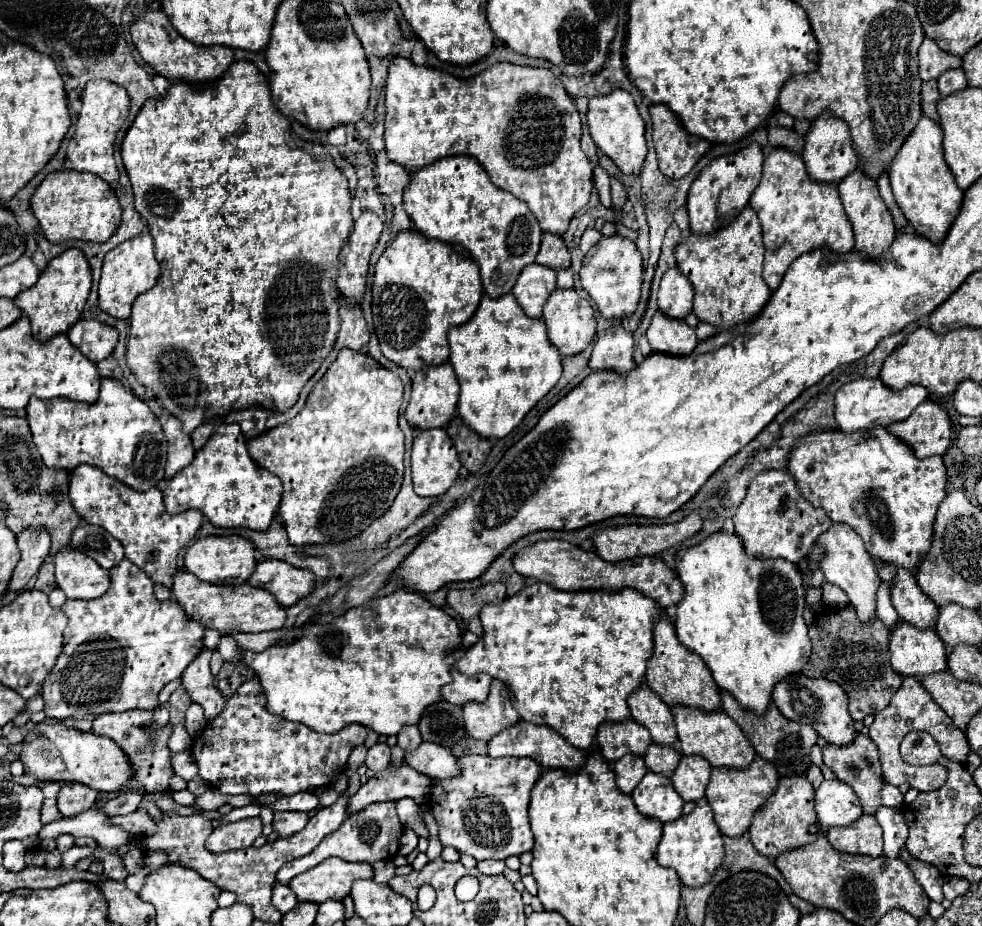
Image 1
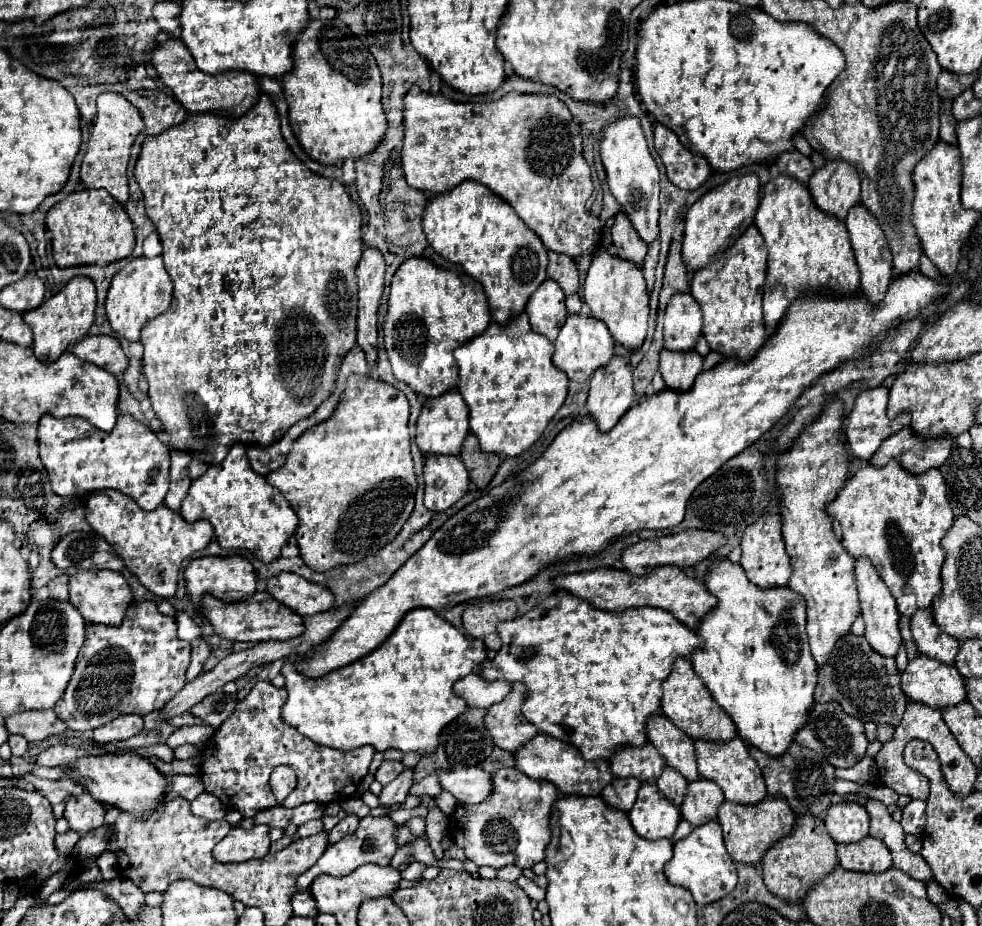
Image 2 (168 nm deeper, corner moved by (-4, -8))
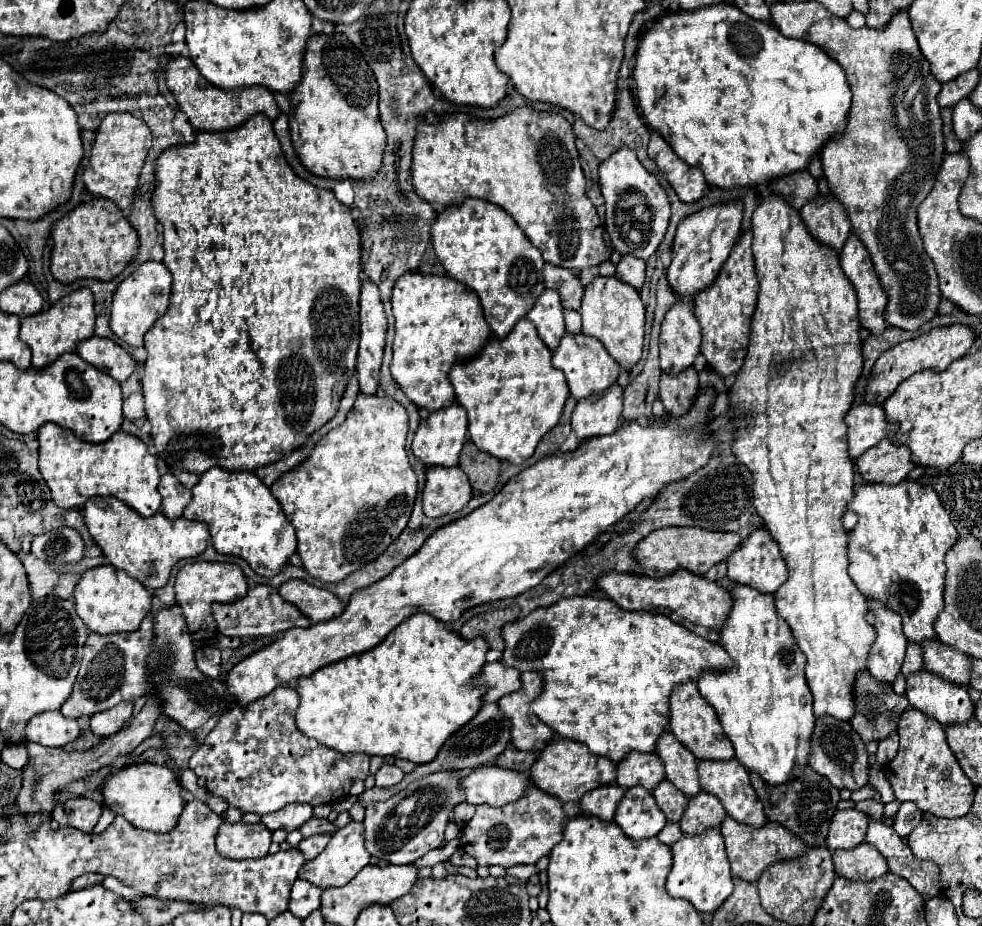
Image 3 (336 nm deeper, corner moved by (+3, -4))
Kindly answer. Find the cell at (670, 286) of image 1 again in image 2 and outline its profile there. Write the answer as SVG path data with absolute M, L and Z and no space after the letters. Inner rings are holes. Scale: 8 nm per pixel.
M676 294L666 308L664 348L690 352L702 336L702 310L690 294Z

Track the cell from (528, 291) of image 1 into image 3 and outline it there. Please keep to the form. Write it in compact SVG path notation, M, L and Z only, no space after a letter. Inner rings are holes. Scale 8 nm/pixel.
M543 290L543 294L537 298L533 308L527 312L527 318L535 324L539 338L549 346L549 350L557 348L557 340L561 340L565 332L563 322L563 306L553 290Z

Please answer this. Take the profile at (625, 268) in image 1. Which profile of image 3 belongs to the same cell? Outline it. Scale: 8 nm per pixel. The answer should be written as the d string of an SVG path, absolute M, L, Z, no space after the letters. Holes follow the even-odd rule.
M597 276L591 284L585 286L581 300L583 330L587 336L599 338L609 354L623 368L633 368L643 352L643 334L645 334L645 306L639 298L639 292L629 284L617 280L615 276Z

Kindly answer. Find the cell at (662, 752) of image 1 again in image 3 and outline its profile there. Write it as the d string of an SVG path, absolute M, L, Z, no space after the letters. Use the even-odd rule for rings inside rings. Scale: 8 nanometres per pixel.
M661 780L657 784L657 788L653 790L653 796L657 800L657 806L665 812L669 822L679 822L681 820L687 798L679 788L675 788L669 780Z

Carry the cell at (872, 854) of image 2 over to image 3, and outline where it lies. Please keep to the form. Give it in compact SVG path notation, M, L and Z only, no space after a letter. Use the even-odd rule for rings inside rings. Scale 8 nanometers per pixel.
M861 842L853 850L835 850L833 862L835 862L835 872L839 876L845 876L847 880L867 882L889 872L881 852L867 842Z

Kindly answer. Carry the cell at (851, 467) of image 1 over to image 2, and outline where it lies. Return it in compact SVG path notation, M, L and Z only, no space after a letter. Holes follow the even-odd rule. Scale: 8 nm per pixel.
M890 460L886 468L874 468L866 464L846 480L846 486L840 490L838 498L828 504L828 514L840 520L844 530L842 544L848 554L854 558L868 558L874 564L878 576L884 580L884 584L896 598L896 606L902 616L912 618L916 610L928 610L932 606L934 598L938 598L942 592L940 570L946 560L940 540L954 524L954 514L946 498L946 484L938 470L928 470L914 476L902 470L896 460Z

